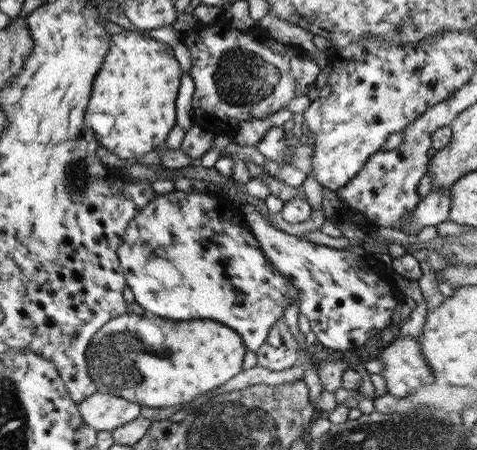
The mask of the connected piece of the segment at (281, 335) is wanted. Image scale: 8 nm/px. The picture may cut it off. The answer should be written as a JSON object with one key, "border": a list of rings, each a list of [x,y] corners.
{"border":[[[277,319],[271,326],[263,345],[256,351],[256,366],[269,371],[281,371],[293,367],[299,356],[297,344],[284,319]]]}

